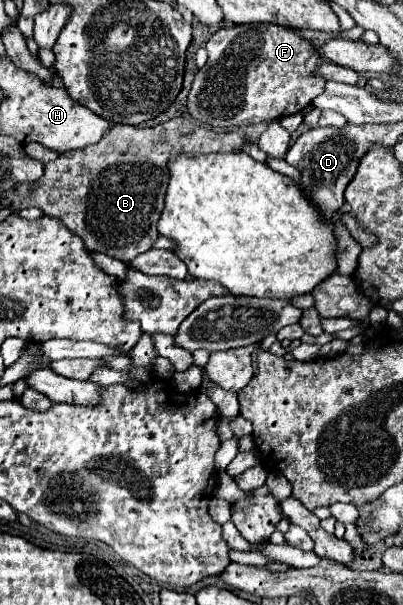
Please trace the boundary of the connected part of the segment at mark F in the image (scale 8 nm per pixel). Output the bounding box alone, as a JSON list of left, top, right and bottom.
[188,23,326,129]

